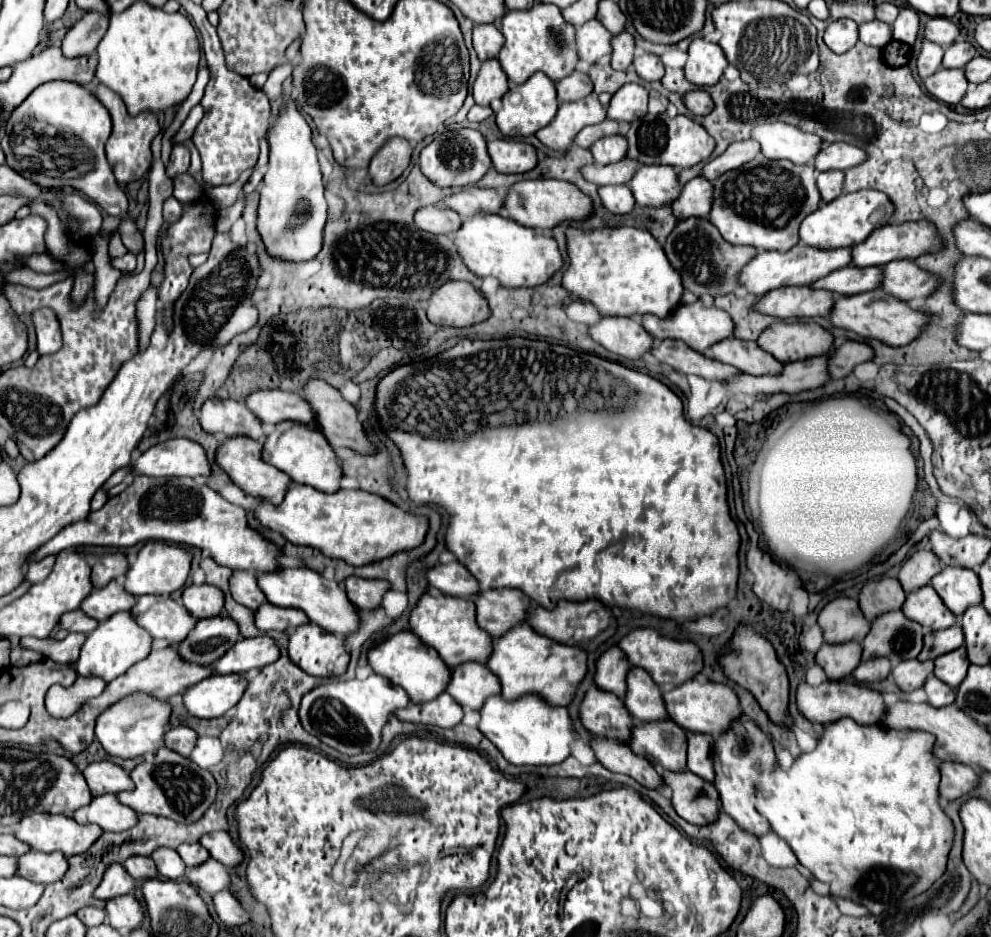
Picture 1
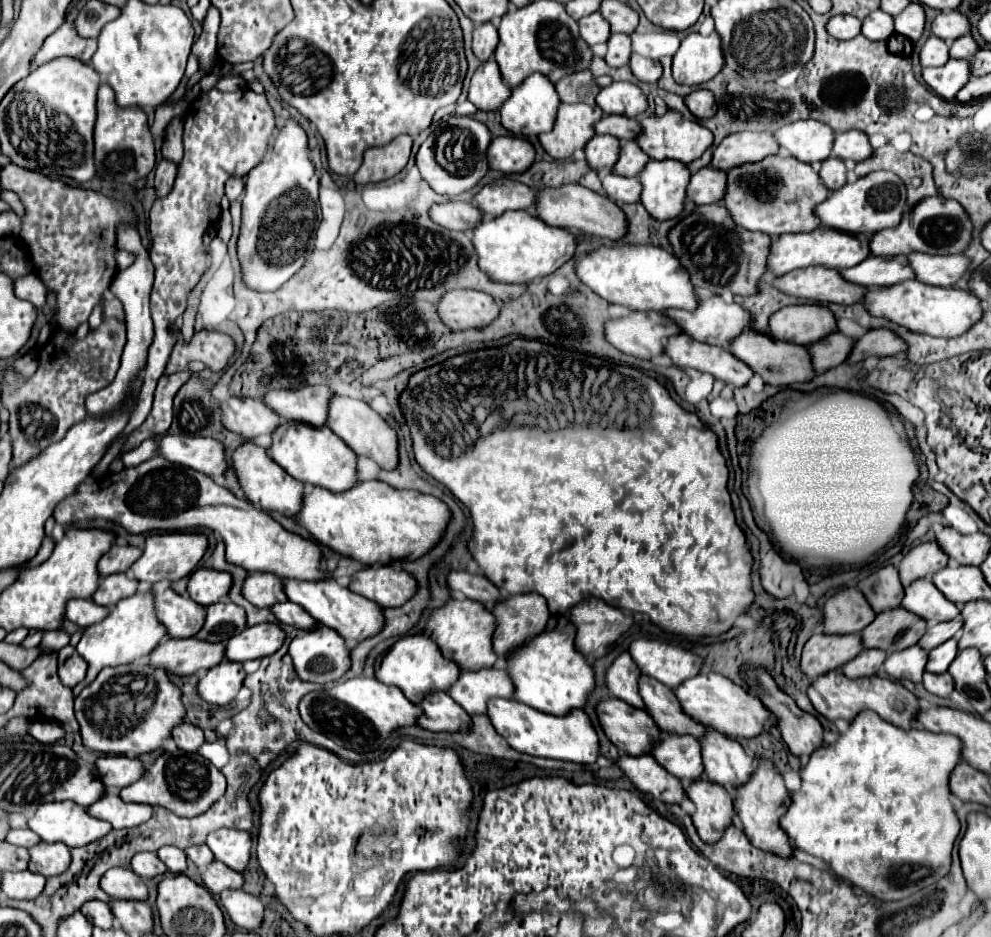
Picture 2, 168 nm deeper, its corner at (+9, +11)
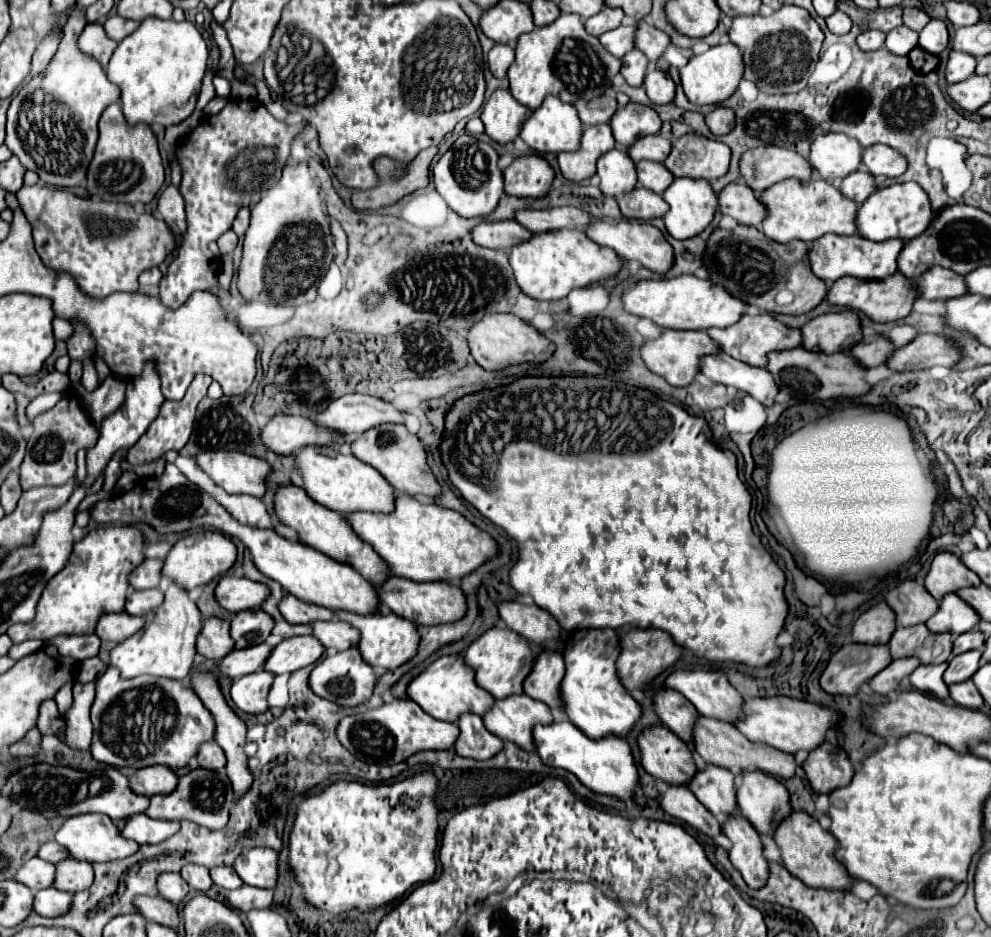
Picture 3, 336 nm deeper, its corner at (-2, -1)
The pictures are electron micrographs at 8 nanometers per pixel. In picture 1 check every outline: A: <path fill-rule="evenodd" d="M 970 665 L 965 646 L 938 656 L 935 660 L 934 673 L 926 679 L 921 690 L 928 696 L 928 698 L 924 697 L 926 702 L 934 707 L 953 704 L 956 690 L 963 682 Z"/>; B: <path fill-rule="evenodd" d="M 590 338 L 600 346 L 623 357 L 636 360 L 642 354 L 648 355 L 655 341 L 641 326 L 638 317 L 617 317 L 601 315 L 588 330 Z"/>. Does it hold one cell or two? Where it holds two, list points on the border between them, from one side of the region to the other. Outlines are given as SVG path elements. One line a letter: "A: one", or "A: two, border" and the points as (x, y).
A: two, border (932, 675), (935, 675), (955, 690)
B: one

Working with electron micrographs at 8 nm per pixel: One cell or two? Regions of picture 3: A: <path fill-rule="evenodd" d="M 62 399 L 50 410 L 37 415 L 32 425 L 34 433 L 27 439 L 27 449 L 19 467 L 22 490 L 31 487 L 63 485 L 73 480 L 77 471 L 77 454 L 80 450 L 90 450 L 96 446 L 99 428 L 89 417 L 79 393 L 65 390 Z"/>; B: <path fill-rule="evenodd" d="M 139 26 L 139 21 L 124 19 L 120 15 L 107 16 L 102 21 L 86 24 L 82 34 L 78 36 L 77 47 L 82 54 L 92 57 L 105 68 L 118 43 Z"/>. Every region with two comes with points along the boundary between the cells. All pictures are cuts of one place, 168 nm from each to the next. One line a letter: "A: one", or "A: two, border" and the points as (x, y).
A: one
B: two, border (102, 21), (102, 28), (105, 34), (117, 43)

